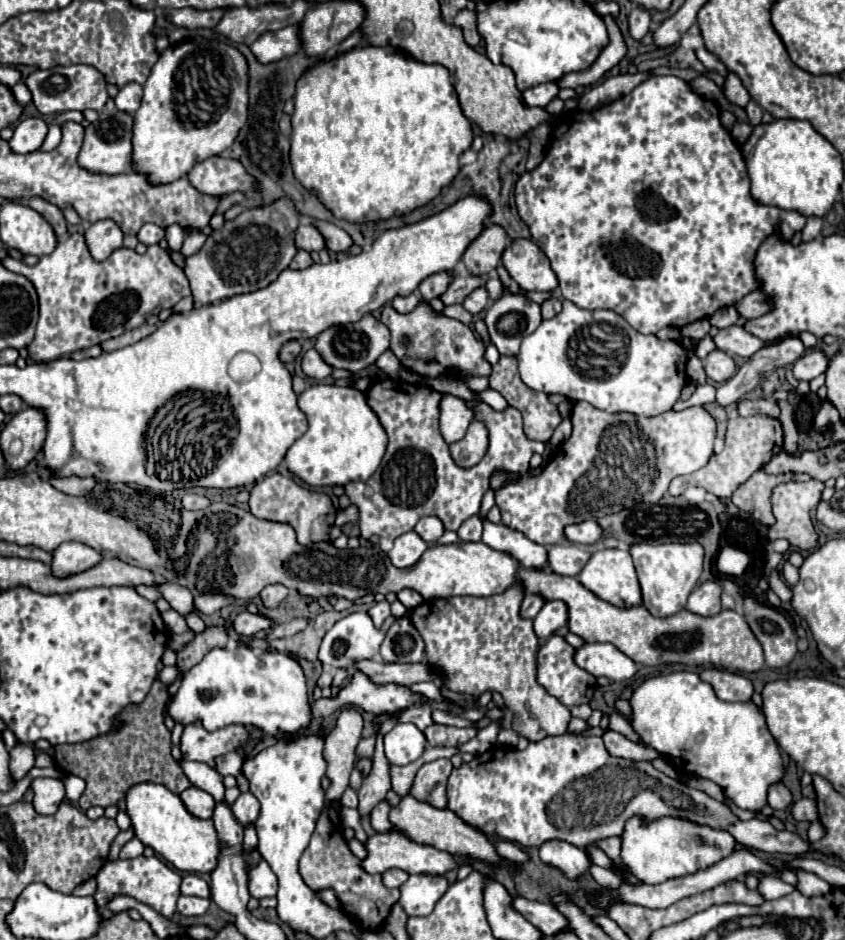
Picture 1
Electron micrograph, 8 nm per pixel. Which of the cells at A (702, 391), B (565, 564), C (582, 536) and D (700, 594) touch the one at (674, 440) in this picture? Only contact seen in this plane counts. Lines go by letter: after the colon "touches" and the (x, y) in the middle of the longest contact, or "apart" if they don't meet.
A: touches (689, 407)
B: touches (555, 543)
C: touches (573, 523)
D: apart

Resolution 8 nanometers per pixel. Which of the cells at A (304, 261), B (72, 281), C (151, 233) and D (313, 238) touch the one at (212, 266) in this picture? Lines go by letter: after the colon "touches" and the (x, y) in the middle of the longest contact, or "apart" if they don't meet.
A: touches (292, 258)
B: touches (188, 281)
C: apart
D: touches (294, 235)

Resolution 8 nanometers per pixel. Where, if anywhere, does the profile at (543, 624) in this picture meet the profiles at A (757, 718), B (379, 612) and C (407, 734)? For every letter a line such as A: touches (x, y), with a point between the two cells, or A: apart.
A: apart
B: apart
C: apart

